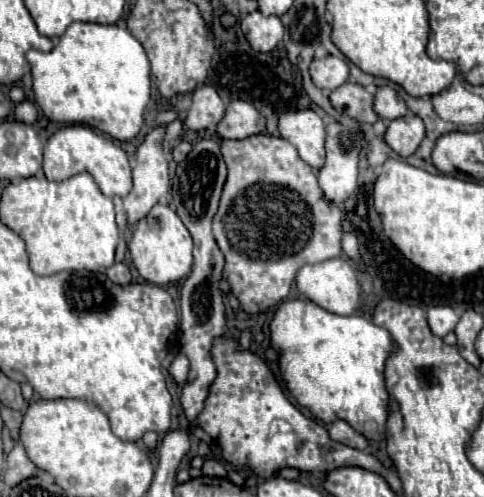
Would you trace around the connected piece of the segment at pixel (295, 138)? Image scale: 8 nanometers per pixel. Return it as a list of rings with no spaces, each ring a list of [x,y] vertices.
[[[312,109],[282,113],[278,121],[278,129],[280,135],[298,149],[298,155],[314,171],[320,171],[324,167],[326,127],[324,121]]]

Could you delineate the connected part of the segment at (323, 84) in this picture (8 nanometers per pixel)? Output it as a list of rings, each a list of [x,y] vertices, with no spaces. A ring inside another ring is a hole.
[[[328,55],[326,59],[314,59],[310,63],[310,75],[312,75],[312,81],[316,87],[334,91],[348,81],[350,69],[344,59]]]

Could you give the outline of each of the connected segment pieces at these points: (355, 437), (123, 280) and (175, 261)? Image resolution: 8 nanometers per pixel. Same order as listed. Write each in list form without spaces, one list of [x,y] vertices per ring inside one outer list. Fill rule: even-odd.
[[[334,421],[334,423],[330,425],[330,437],[332,437],[334,441],[338,441],[338,443],[344,443],[344,445],[354,447],[354,449],[360,449],[360,451],[364,451],[364,449],[368,447],[368,439],[366,439],[362,433],[354,431],[354,429],[352,429],[348,423],[344,423],[344,421]]]
[[[114,263],[110,269],[108,269],[108,279],[116,285],[130,285],[132,283],[132,275],[130,275],[130,269],[124,265],[124,263]]]
[[[158,203],[152,207],[152,211],[134,227],[132,241],[128,243],[132,261],[138,269],[138,273],[156,285],[166,285],[170,281],[178,281],[190,273],[192,265],[192,237],[176,211],[172,211],[168,205]]]

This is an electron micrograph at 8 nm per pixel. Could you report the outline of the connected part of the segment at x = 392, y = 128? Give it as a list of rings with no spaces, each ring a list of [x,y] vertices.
[[[416,115],[390,121],[384,135],[384,141],[404,159],[410,157],[418,149],[422,139],[424,139],[424,123]]]

